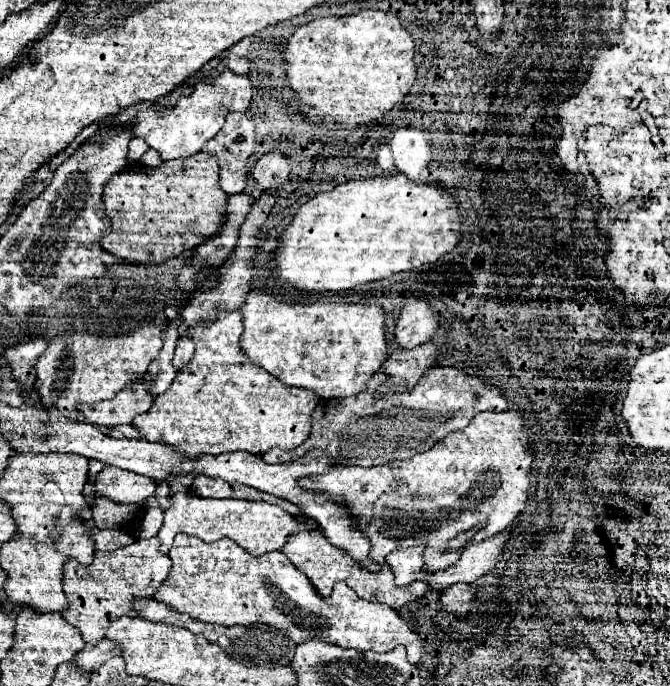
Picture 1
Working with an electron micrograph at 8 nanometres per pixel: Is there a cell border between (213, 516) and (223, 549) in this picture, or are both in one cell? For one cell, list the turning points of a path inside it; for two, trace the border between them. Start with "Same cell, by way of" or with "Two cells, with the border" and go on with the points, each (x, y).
Two cells, with the border (191, 536), (196, 536), (196, 538), (208, 541), (209, 543), (221, 540), (222, 538), (229, 538), (237, 542), (242, 548), (249, 550), (251, 554)

